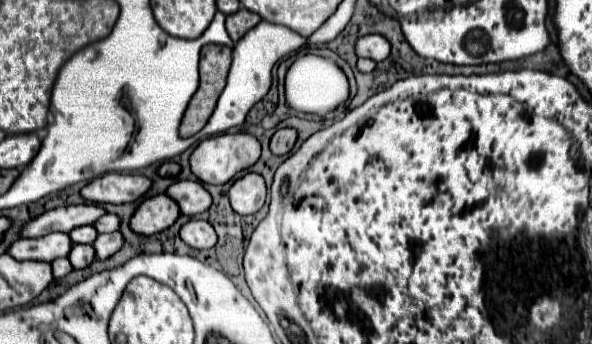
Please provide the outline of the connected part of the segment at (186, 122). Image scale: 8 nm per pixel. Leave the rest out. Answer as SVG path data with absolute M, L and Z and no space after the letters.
M207 44L201 50L201 64L199 64L201 84L183 114L179 126L179 134L183 138L197 134L207 124L209 116L215 110L217 98L225 88L229 66L231 66L231 48L221 44Z

